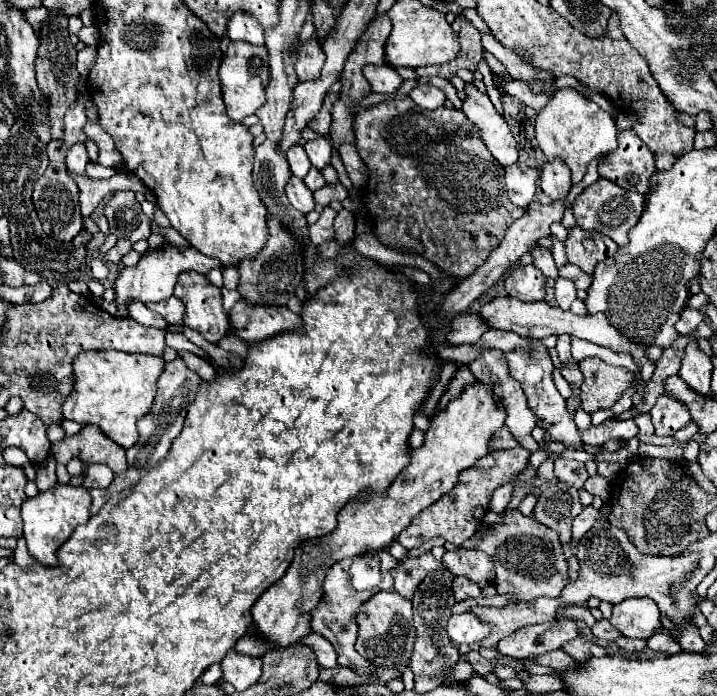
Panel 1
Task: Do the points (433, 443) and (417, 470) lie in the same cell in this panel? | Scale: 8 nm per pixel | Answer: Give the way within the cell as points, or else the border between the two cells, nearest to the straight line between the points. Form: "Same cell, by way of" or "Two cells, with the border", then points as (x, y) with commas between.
Same cell, by way of (430, 456)

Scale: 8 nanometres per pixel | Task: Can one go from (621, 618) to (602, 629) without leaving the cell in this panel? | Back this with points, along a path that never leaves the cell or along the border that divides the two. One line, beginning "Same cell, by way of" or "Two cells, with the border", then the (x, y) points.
Two cells, with the border (609, 619), (610, 623), (621, 633), (621, 636)

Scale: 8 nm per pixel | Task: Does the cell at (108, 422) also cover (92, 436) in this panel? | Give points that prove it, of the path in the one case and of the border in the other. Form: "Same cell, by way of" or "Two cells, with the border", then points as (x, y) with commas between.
Two cells, with the border (83, 426), (89, 424), (97, 425), (107, 438), (110, 438), (125, 450)

